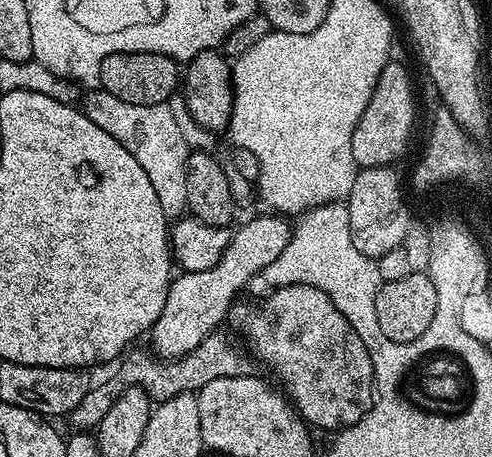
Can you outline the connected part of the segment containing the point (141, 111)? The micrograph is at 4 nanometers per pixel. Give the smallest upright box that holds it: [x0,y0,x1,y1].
[82,89,190,221]

